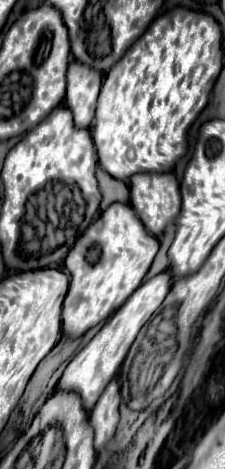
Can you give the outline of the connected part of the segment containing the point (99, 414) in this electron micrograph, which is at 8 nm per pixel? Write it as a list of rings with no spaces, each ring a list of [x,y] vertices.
[[[112,379],[90,413],[90,423],[96,433],[94,439],[96,451],[102,451],[106,443],[114,437],[118,427],[118,407],[120,407],[120,385],[116,379]]]

